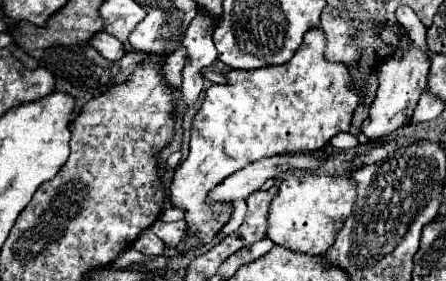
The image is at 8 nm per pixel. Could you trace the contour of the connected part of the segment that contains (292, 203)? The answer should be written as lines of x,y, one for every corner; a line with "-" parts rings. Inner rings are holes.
353,170
339,176
305,174
303,178
283,178
279,184
279,194
273,198
269,208
267,236
275,244
293,248
297,252
325,254
325,250
337,238
337,232
343,228
343,222
351,216
357,200
357,184
353,182
351,172

